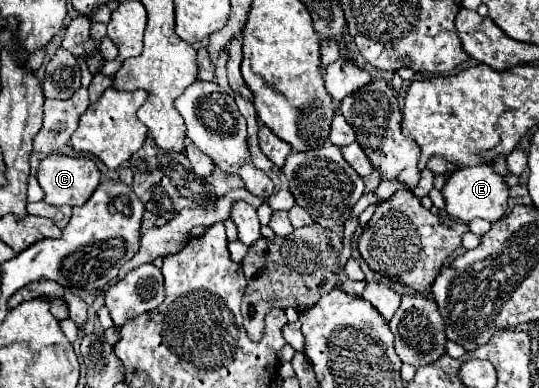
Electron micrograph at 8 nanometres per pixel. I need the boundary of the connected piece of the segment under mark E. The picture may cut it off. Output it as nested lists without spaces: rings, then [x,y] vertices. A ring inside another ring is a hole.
[[[482,162],[474,168],[462,168],[456,170],[446,186],[442,188],[442,194],[446,198],[446,212],[462,222],[470,222],[474,218],[484,218],[488,222],[500,220],[506,210],[508,210],[508,196],[510,196],[510,186],[504,182],[502,174],[494,172],[492,162]]]

